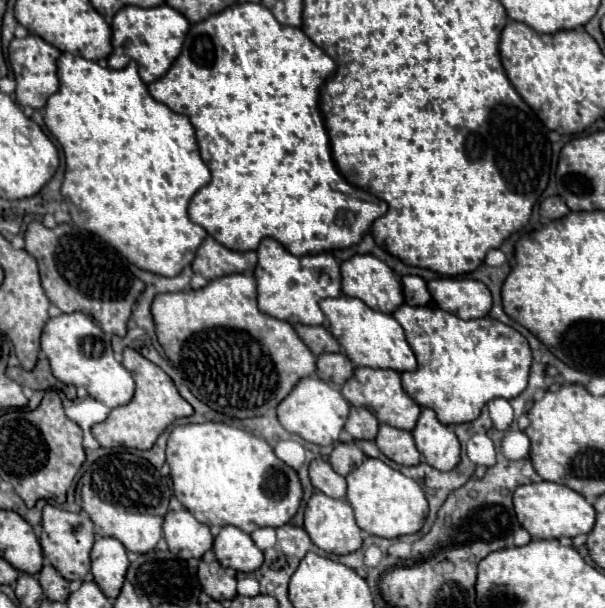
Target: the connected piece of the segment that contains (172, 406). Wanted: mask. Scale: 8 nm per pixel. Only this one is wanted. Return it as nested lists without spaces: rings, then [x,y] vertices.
[[[124,348],[122,352],[122,366],[132,374],[136,382],[136,392],[134,398],[124,404],[114,408],[108,418],[96,426],[92,426],[94,438],[100,442],[102,448],[114,448],[114,446],[126,446],[126,448],[138,448],[138,450],[148,450],[154,446],[158,436],[178,418],[190,416],[194,410],[192,406],[178,394],[174,382],[168,378],[168,374],[140,356],[132,348]]]

